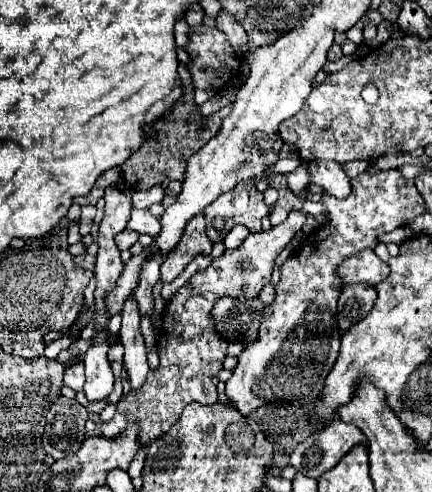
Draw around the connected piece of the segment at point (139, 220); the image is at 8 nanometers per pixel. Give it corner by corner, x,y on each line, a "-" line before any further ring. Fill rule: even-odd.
137,208
131,210
131,220
129,220
127,228
135,230
139,234
149,234
149,236
157,236
161,230
159,220
149,210
137,210

